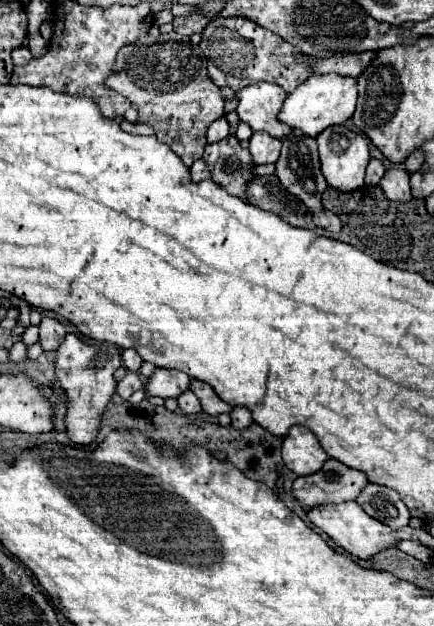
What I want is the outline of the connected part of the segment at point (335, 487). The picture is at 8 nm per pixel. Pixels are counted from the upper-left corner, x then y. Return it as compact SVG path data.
M327 459L317 473L297 477L293 481L293 495L303 507L309 509L323 503L343 503L357 499L367 483L369 479L363 471L347 467L337 459Z

